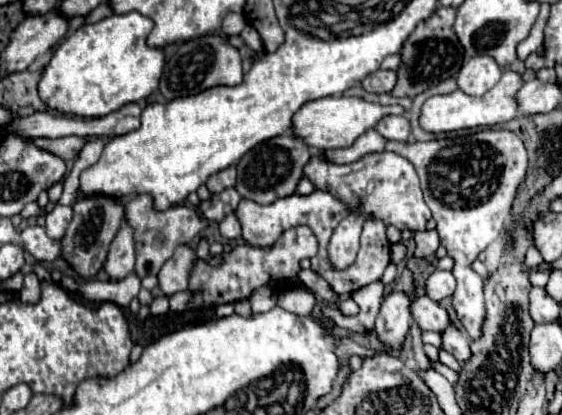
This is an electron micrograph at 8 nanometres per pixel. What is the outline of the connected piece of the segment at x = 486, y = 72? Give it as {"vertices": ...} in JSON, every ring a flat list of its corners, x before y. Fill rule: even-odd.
{"vertices":[[473,56,463,64,457,76,457,84,469,96,483,96,499,82,499,78,501,78,501,68,499,64,495,64,495,58]]}

